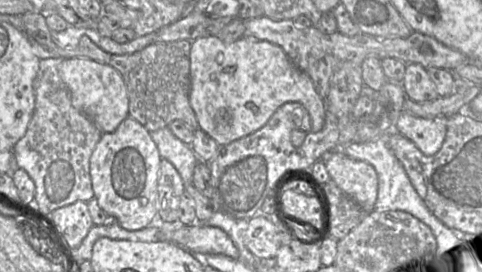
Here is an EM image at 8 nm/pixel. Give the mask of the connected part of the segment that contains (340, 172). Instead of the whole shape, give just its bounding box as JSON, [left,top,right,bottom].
[323,150,378,213]

